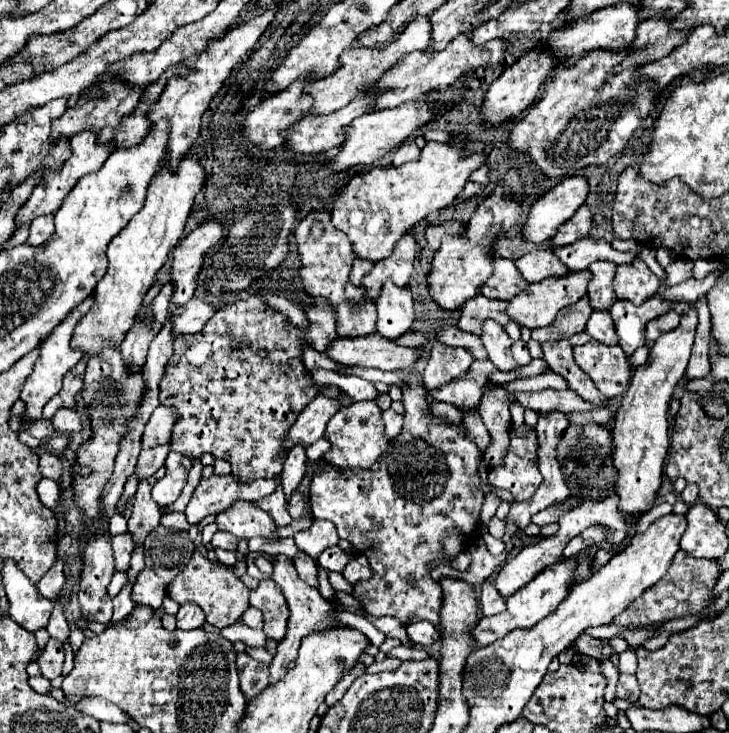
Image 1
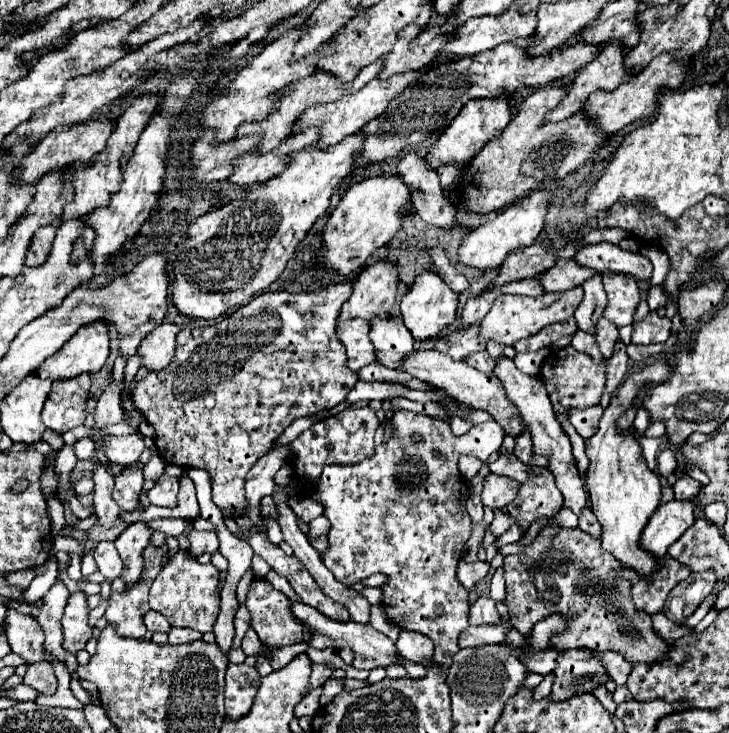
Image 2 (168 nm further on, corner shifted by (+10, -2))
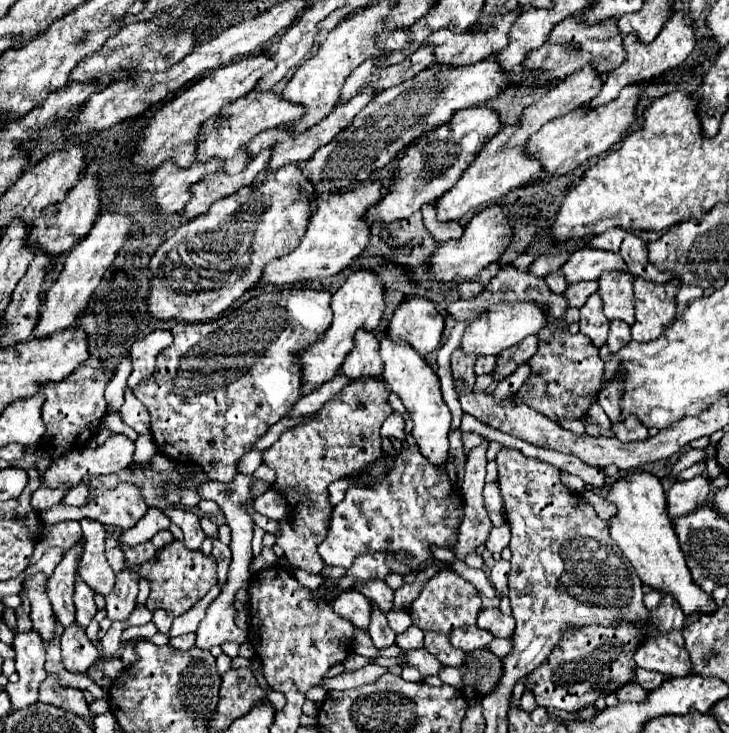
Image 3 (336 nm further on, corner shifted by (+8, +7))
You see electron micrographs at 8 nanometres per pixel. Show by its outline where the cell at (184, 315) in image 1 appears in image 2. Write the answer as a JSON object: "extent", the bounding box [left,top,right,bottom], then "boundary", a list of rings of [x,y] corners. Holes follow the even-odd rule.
{"extent":[139,322,179,370],"boundary":[[[163,322],[157,326],[139,346],[139,354],[143,356],[143,364],[151,370],[161,370],[171,362],[175,352],[175,336],[179,332],[179,324]]]}

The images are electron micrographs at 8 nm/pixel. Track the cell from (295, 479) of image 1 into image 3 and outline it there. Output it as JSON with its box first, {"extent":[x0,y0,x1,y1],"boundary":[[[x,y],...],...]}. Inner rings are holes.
{"extent":[369,605,395,649],"boundary":[[[373,605],[373,615],[371,615],[371,625],[369,625],[369,635],[375,643],[377,649],[391,647],[395,643],[395,633],[389,629],[385,615],[379,611],[377,605]]]}

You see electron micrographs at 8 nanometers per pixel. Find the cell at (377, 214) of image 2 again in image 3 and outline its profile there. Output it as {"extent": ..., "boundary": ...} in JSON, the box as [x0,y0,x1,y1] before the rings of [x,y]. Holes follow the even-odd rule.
{"extent":[257,181,381,287],"boundary":[[[367,181],[365,185],[353,191],[333,193],[327,199],[317,199],[313,203],[311,223],[307,225],[307,231],[299,241],[299,247],[295,247],[295,251],[289,251],[283,259],[271,261],[265,267],[263,279],[259,279],[257,285],[281,287],[281,285],[295,285],[307,279],[323,279],[341,273],[369,245],[369,227],[363,215],[367,207],[375,205],[379,199],[381,199],[379,181]]]}

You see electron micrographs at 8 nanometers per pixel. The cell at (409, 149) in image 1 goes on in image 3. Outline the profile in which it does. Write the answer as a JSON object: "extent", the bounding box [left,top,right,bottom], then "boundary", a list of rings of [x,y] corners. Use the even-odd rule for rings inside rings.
{"extent":[421,205,463,243],"boundary":[[[425,205],[425,207],[421,209],[421,213],[423,213],[423,223],[425,223],[427,231],[431,233],[431,237],[433,237],[437,243],[445,243],[445,241],[451,241],[451,239],[461,239],[461,235],[463,235],[461,225],[459,225],[457,221],[439,223],[433,205]]]}

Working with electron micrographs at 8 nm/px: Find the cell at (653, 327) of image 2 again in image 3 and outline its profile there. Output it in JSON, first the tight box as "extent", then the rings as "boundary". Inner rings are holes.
{"extent":[631,277,679,341],"boundary":[[[641,277],[633,281],[635,325],[631,327],[631,333],[635,341],[653,341],[661,335],[663,329],[671,325],[671,319],[677,311],[675,295],[679,291],[679,285],[679,279],[671,279],[663,285],[655,285]]]}

